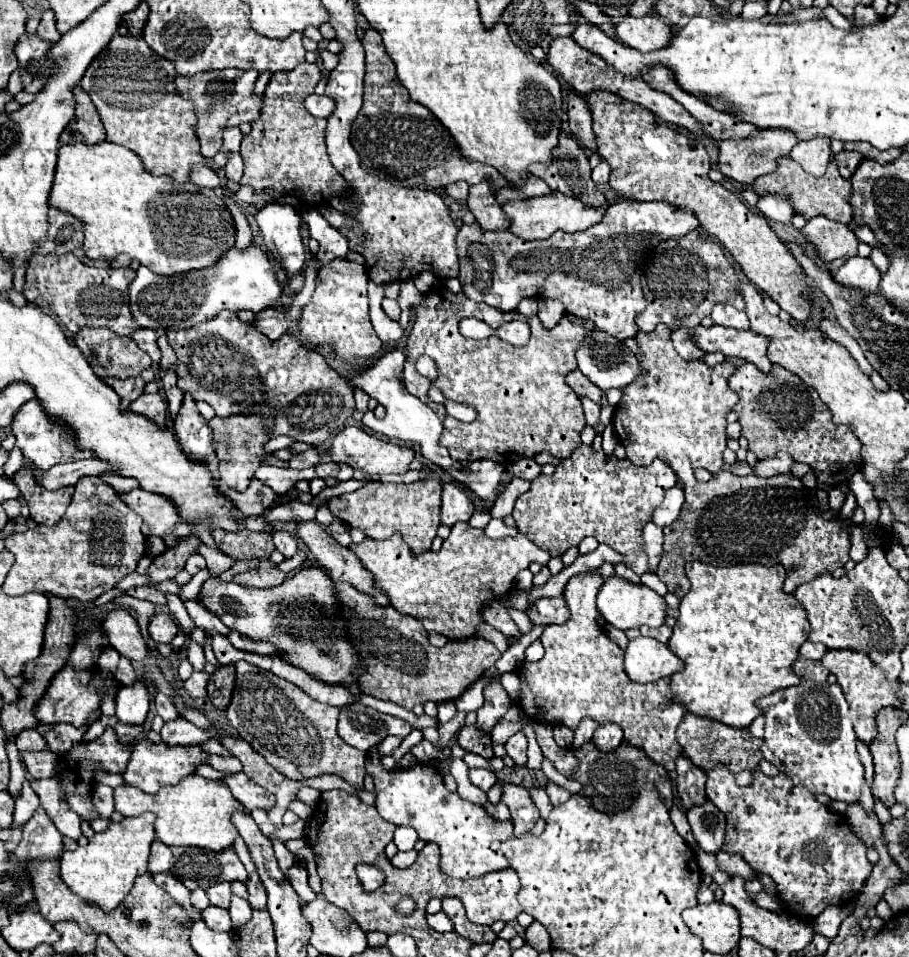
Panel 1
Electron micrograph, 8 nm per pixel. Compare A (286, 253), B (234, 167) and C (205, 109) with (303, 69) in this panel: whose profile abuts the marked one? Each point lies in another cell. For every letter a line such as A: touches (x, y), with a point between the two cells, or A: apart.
A: touches (281, 206)
B: touches (243, 165)
C: touches (259, 112)

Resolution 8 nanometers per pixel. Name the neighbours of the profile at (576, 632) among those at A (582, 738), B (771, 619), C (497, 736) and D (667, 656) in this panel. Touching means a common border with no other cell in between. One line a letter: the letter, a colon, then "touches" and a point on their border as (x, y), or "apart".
A: touches (589, 718)
B: touches (671, 701)
C: touches (526, 717)
D: touches (638, 682)

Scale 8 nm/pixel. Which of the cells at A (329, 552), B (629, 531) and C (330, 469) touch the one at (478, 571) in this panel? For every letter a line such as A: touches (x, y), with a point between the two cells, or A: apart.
A: touches (369, 575)
B: touches (536, 542)
C: apart

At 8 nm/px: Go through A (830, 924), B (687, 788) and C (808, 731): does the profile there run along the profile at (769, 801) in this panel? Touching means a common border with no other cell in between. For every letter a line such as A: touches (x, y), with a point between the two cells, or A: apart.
A: touches (828, 906)
B: touches (705, 784)
C: touches (796, 784)

